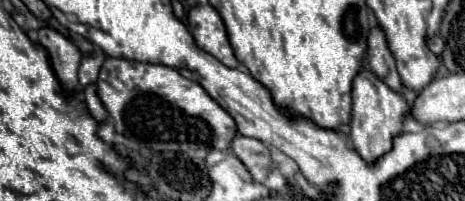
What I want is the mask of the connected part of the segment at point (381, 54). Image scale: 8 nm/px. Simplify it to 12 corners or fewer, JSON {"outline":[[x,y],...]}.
{"outline":[[380,26],[368,34],[366,62],[392,90],[402,90]]}

